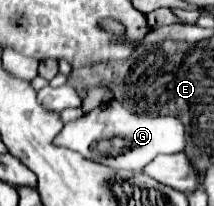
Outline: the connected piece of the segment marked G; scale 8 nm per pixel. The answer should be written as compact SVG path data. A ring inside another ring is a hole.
M107 102L99 108L93 108L91 112L79 116L77 120L63 126L61 136L57 136L53 142L59 146L65 146L69 150L79 152L83 158L89 158L93 162L101 162L109 168L127 168L127 170L141 170L149 160L153 160L157 154L175 154L181 152L187 144L185 128L179 118L175 116L149 116L149 114L135 114L127 106L119 102ZM121 138L121 144L115 152L107 152L107 148L95 148L97 142Z

